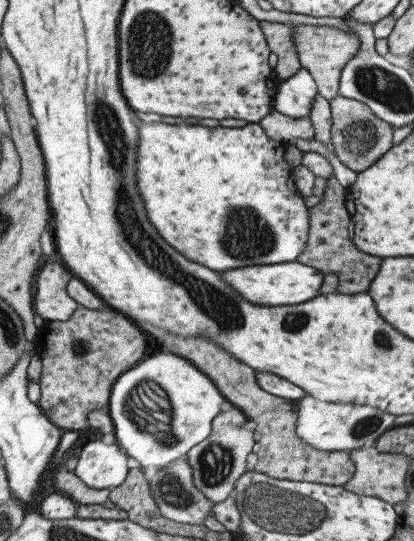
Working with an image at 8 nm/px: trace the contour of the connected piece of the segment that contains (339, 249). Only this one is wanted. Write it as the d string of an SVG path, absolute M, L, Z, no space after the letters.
M332 175L328 180L323 193L324 199L320 204L309 209L309 234L302 253L295 260L306 266L322 272L323 275L334 273L338 276L337 293L352 294L356 292L368 292L372 279L380 270L378 257L372 257L368 253L360 251L350 240L350 214L345 207L347 190Z

